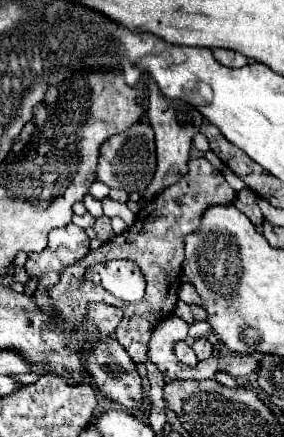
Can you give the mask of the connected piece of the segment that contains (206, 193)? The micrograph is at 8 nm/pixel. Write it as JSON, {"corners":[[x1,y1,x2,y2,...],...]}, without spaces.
{"corners":[[207,158,189,160,187,174,181,176,177,184,165,188,153,200,145,202,145,206,139,210,135,218,135,224,127,232,115,236,97,250,91,250,91,254,95,254,95,260,115,260,115,258,133,260,145,274,147,288,143,300,135,304,121,302,121,310,125,314,121,324,113,332,113,338,127,350,133,362,137,364,147,362,147,340,151,338,155,324,173,314,173,308,177,304,181,264,185,258,183,256,185,236,195,232,205,208,215,204,233,204,233,198,235,190,227,184,223,174]]}

